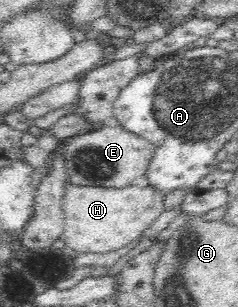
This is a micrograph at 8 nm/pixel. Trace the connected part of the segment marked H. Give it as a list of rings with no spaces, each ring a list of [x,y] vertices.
[[[68,182],[62,202],[65,222],[61,239],[80,252],[112,252],[140,237],[162,212],[165,195],[145,182],[125,188],[78,186]]]

